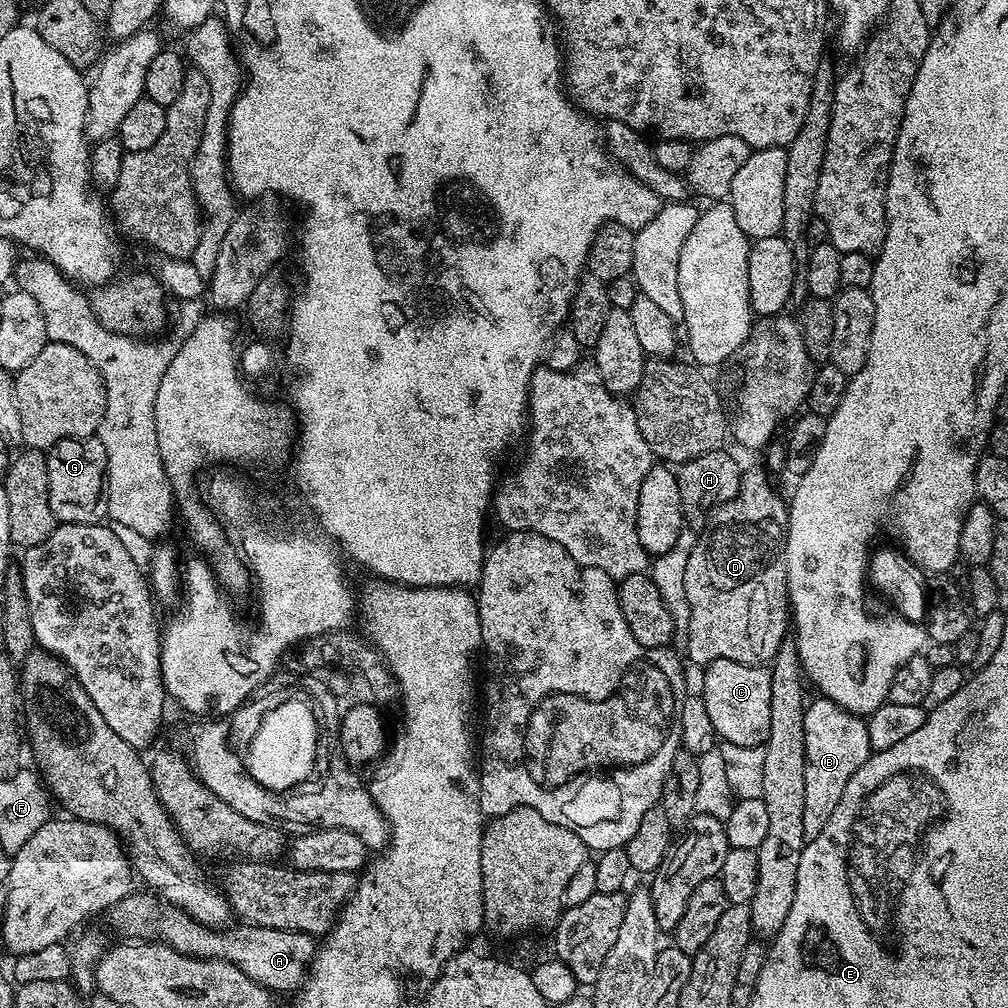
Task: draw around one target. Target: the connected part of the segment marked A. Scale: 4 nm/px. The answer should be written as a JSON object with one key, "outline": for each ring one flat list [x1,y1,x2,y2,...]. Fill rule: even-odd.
{"outline":[[133,891,131,896,119,900,107,913,109,926,120,935,117,937,132,942,163,942,187,956,200,956,203,960,225,960,238,966,246,978,254,978,254,982,273,994,295,993,304,983,312,960,316,957,317,937,305,932,274,930,246,923,241,923,240,928,207,928,192,916,187,916,180,908,165,902,159,895,144,892]]}

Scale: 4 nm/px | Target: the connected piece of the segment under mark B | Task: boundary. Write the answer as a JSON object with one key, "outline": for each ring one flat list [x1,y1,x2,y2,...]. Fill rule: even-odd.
{"outline":[[816,698,804,710,804,729,806,730,806,802,802,806,802,830,805,837,816,836,822,826,834,814,834,806,838,806,838,798,842,798,842,790,846,790,846,782,854,778,854,774,872,755,868,725,854,712,847,712,833,700]]}

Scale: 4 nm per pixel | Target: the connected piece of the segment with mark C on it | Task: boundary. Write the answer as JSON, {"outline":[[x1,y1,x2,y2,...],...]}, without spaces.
{"outline":[[715,660,704,669,704,712,707,723,723,743,759,748,768,742,770,734,770,678,771,671,758,664,743,664,729,660]]}

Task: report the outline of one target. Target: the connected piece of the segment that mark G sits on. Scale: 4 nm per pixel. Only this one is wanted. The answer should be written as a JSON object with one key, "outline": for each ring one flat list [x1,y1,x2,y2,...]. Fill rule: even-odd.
{"outline":[[93,434,79,440,60,440,47,449,48,497,50,508,60,524,98,524,107,517,108,498,106,481,108,463,106,446,99,435]]}

